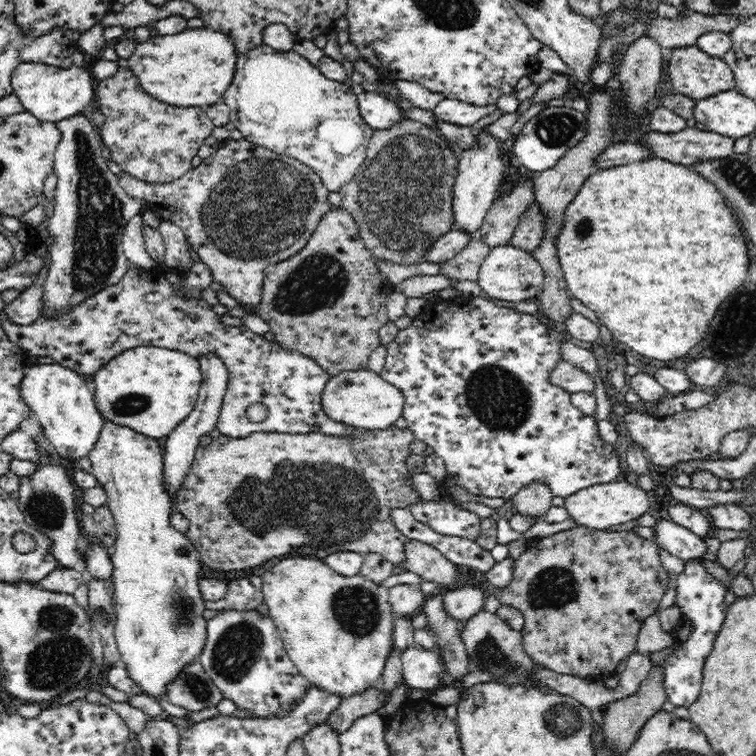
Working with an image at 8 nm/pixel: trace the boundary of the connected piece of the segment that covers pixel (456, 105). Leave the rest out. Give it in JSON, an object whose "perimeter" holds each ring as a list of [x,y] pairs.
{"perimeter":[[[444,97],[434,108],[435,116],[444,122],[463,127],[470,127],[480,118],[494,112],[495,104],[488,106],[474,106],[461,100],[450,100]]]}

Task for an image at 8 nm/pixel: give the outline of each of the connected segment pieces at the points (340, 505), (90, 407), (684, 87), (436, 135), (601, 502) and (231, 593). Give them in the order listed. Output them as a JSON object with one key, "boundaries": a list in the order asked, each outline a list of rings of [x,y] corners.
{"boundaries":[[[[395,425],[379,431],[362,431],[350,435],[328,435],[328,433],[311,432],[308,434],[284,434],[281,432],[254,432],[244,438],[232,438],[220,435],[214,437],[207,446],[198,446],[195,457],[186,473],[180,490],[176,492],[173,507],[188,521],[187,538],[195,545],[199,553],[199,560],[214,570],[249,570],[260,566],[273,557],[301,556],[308,559],[325,560],[336,552],[358,552],[359,554],[377,553],[395,566],[405,560],[405,545],[408,538],[396,527],[392,512],[396,509],[412,508],[412,505],[421,502],[421,497],[413,486],[413,474],[406,468],[406,458],[410,456],[410,444],[415,436],[408,428],[400,429]]],[[[58,363],[30,365],[20,381],[21,398],[39,420],[46,438],[70,461],[89,456],[104,422],[92,391],[79,372]]],[[[696,45],[671,49],[665,54],[668,78],[672,82],[672,90],[683,94],[694,101],[712,96],[719,92],[726,92],[733,88],[735,80],[733,71],[720,58],[708,56]]],[[[404,119],[392,128],[374,131],[368,142],[367,157],[351,181],[340,190],[342,208],[357,223],[359,235],[377,260],[394,264],[424,262],[423,254],[443,233],[452,230],[452,189],[459,159],[452,153],[450,143],[433,127]]],[[[614,481],[605,484],[594,484],[564,500],[563,508],[568,511],[570,519],[576,524],[589,529],[607,529],[611,526],[639,520],[642,514],[649,513],[648,492],[641,487],[629,484],[628,481]]],[[[250,575],[242,579],[232,580],[228,592],[222,600],[206,600],[206,610],[241,611],[257,610],[264,602],[261,594],[261,576]]]]}

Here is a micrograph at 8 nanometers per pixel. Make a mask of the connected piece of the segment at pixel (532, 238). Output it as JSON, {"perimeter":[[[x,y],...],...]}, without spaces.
{"perimeter":[[[532,202],[531,208],[520,218],[518,226],[507,244],[515,246],[524,252],[532,252],[542,240],[545,231],[545,216],[537,202]]]}

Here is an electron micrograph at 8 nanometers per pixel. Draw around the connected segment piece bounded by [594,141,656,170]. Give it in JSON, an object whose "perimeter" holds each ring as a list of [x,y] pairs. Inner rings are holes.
{"perimeter":[[[643,142],[616,143],[608,147],[595,158],[595,169],[607,169],[613,166],[640,162],[640,160],[656,159],[652,151]]]}

